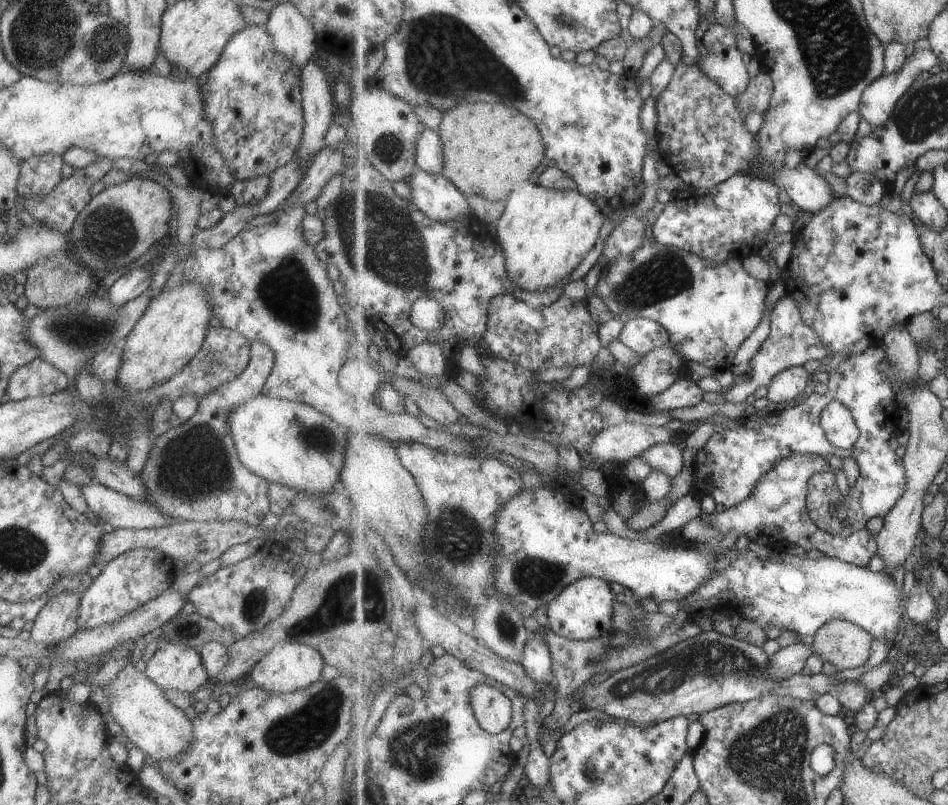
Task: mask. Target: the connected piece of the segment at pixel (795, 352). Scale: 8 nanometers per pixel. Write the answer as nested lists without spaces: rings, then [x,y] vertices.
[[[786,294],[779,299],[773,309],[772,319],[769,337],[763,342],[751,361],[752,380],[737,379],[734,385],[724,393],[724,397],[728,402],[742,404],[758,388],[762,386],[771,387],[775,378],[785,370],[806,364],[810,360],[826,362],[831,356],[831,349],[824,344],[822,336],[812,326],[806,324],[806,320],[802,316],[800,304],[796,302],[796,298]]]

